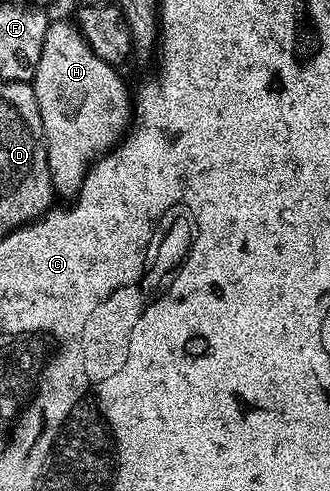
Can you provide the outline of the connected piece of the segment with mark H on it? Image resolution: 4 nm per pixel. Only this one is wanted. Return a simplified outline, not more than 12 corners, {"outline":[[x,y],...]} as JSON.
{"outline":[[73,23],[32,79],[50,181],[73,197],[132,124],[132,92]]}

